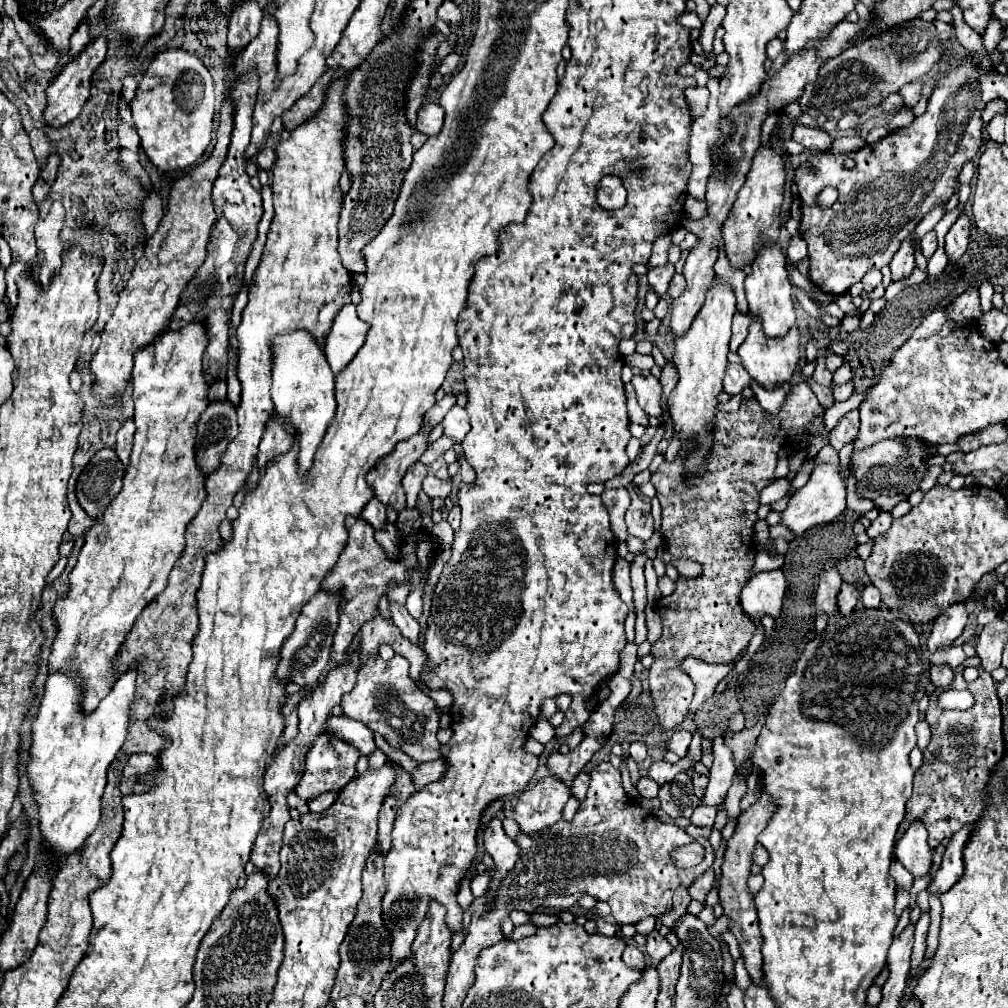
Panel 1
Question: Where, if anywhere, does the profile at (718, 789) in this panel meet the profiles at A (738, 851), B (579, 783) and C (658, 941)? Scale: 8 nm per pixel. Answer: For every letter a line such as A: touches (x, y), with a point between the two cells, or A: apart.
A: apart
B: apart
C: apart

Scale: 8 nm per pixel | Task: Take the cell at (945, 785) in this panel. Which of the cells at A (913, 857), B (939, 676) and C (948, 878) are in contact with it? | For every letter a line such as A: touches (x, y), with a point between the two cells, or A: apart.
A: touches (911, 824)
B: touches (952, 679)
C: touches (959, 830)

